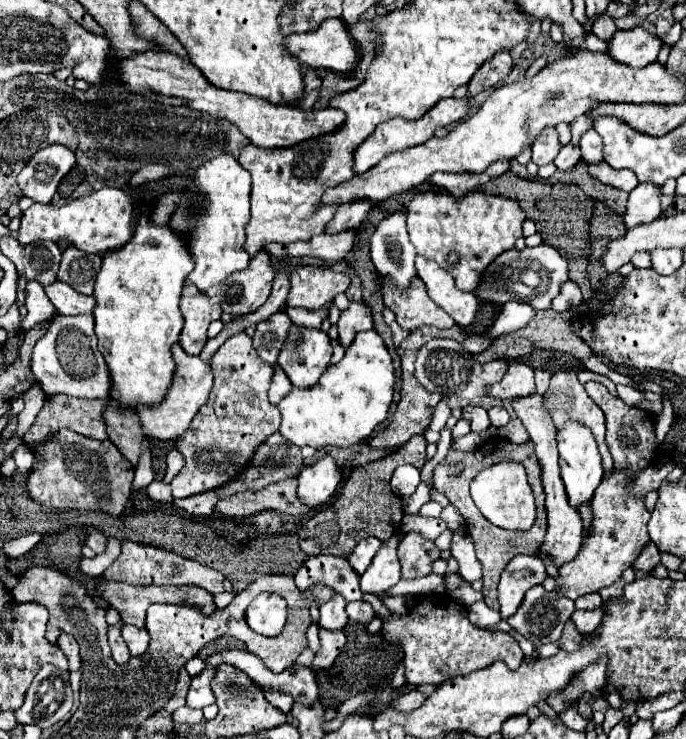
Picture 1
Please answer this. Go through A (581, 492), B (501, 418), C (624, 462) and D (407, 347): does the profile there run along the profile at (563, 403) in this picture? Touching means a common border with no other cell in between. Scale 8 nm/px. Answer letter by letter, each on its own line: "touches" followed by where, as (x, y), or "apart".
A: touches (593, 436)
B: apart
C: touches (604, 423)
D: apart

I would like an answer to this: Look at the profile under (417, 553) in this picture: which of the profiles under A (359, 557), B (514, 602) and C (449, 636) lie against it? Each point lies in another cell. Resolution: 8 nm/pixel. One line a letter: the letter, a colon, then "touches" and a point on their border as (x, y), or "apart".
A: apart
B: apart
C: apart

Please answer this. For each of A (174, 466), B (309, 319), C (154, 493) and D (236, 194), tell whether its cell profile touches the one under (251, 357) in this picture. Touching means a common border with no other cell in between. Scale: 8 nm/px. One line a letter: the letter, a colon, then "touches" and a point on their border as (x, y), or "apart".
A: touches (183, 461)
B: apart
C: touches (170, 491)
D: apart

